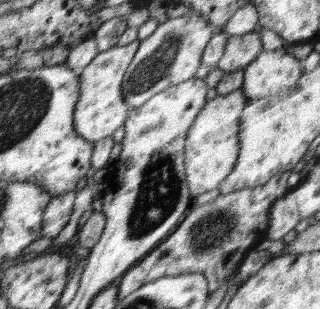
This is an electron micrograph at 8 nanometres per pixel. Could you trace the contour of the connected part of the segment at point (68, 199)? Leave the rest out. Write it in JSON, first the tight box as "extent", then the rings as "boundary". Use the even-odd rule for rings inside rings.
{"extent":[43,186,81,238],"boundary":[[[81,186],[68,194],[53,198],[53,202],[50,203],[45,214],[43,235],[45,235],[46,238],[56,238],[56,236],[60,236],[62,230],[68,226],[68,222],[72,220],[72,214],[74,214],[74,206],[80,188]]]}

